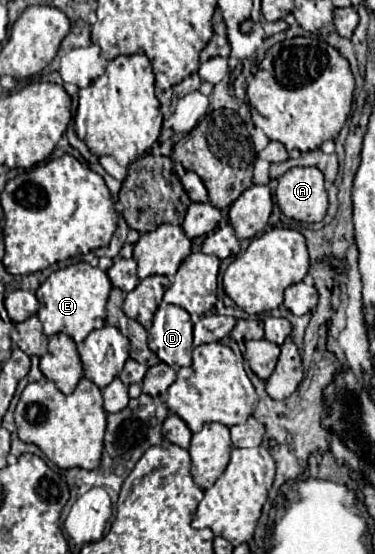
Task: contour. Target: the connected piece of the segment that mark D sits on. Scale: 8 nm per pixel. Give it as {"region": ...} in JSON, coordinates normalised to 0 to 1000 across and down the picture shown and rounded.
{"region":[[[429,549],[397,596],[397,628],[451,661],[504,661],[515,632],[515,581],[477,552]]]}

